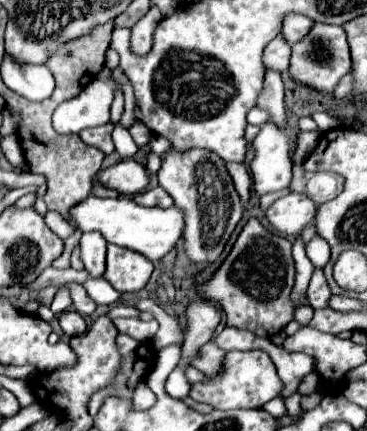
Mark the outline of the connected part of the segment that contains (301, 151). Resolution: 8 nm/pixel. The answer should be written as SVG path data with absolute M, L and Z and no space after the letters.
M299 132L293 162L301 162L303 158L307 158L315 150L317 142L319 142L319 134L317 132Z

